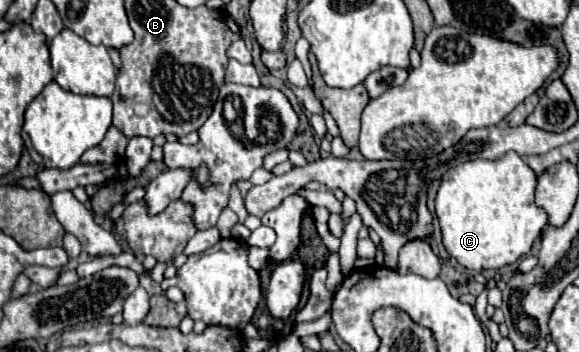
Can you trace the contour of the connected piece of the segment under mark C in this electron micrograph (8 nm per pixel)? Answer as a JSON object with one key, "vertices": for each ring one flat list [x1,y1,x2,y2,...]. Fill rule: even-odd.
{"vertices":[[506,152,498,160,470,160,454,166,448,170,436,194,436,216,442,228,442,242,446,252,458,260,468,270,482,270,482,268,502,268,514,264,520,256,528,254,534,240,540,238,542,226,548,222,548,214,536,206,534,202,534,188,536,188,536,174,530,166,516,154]]}

